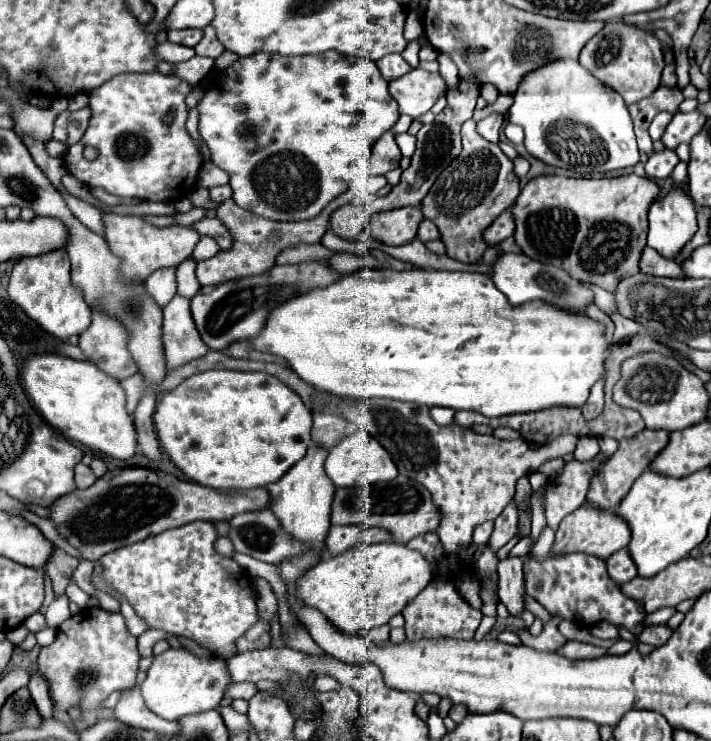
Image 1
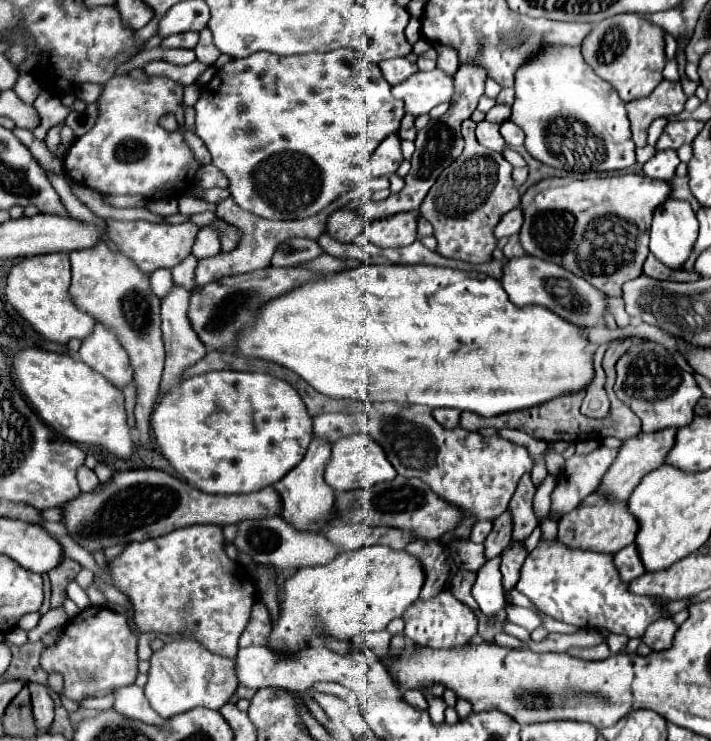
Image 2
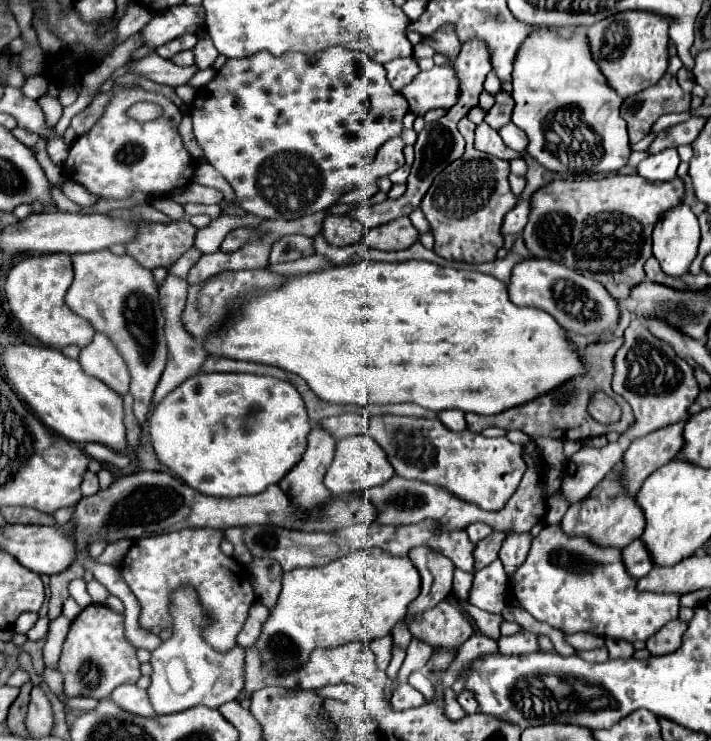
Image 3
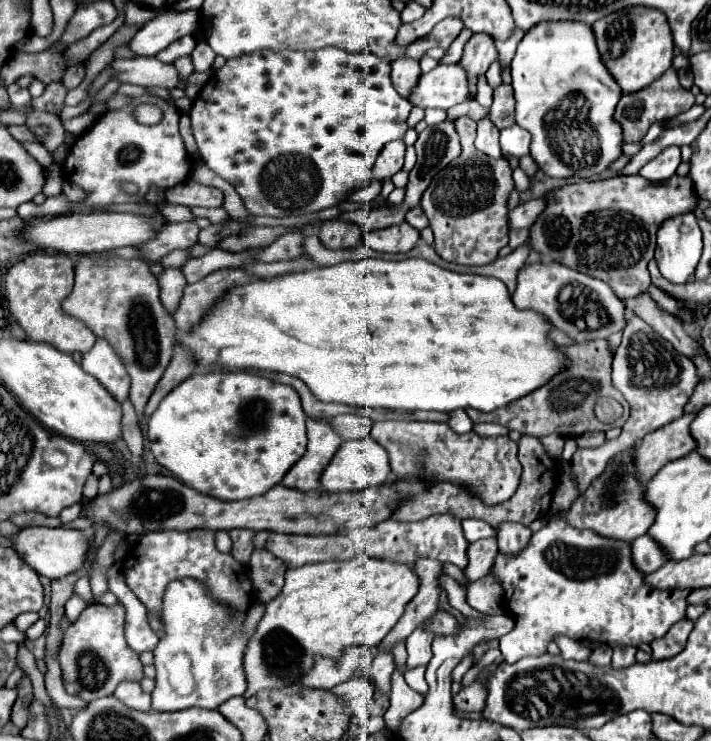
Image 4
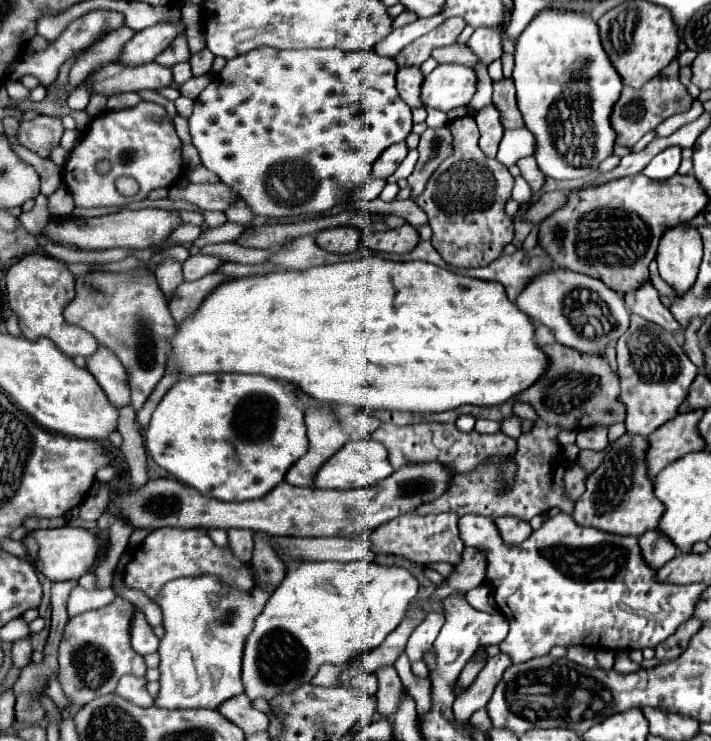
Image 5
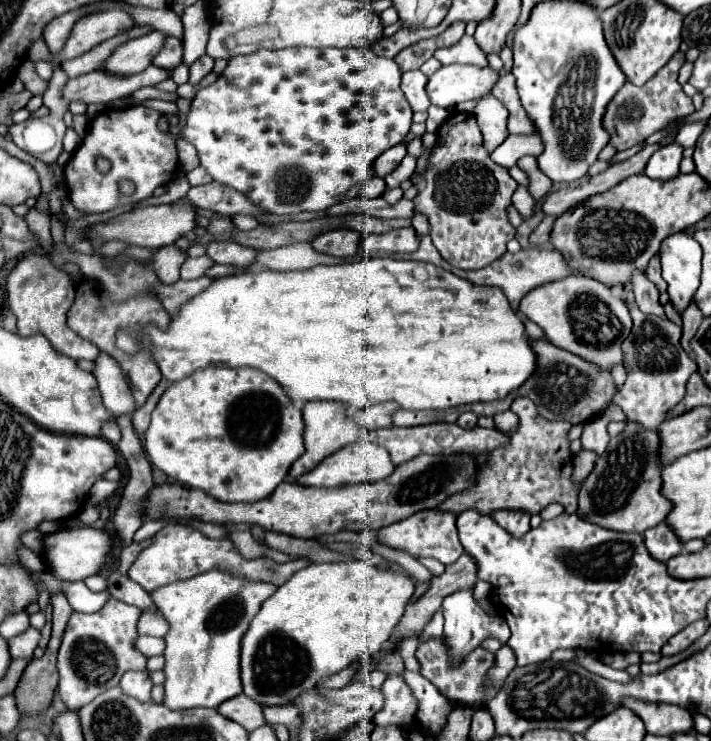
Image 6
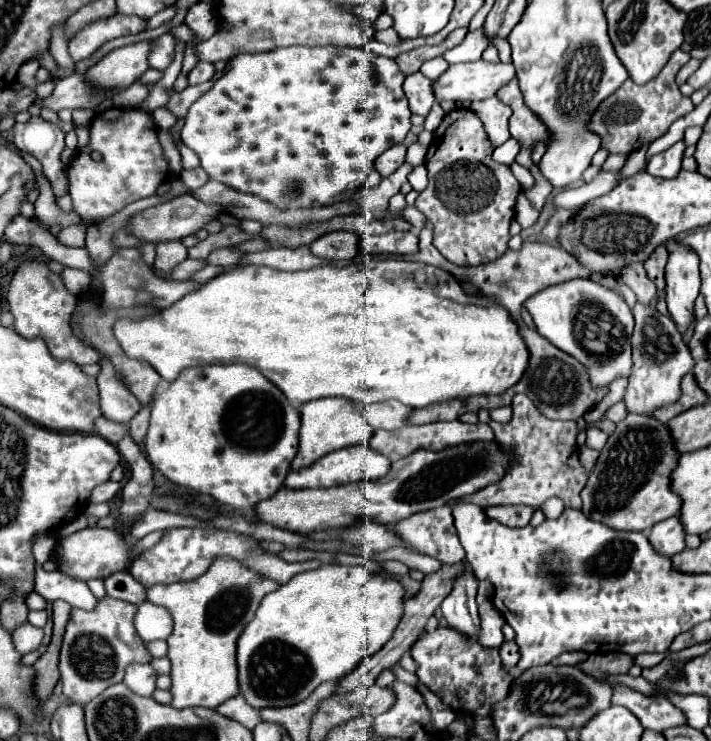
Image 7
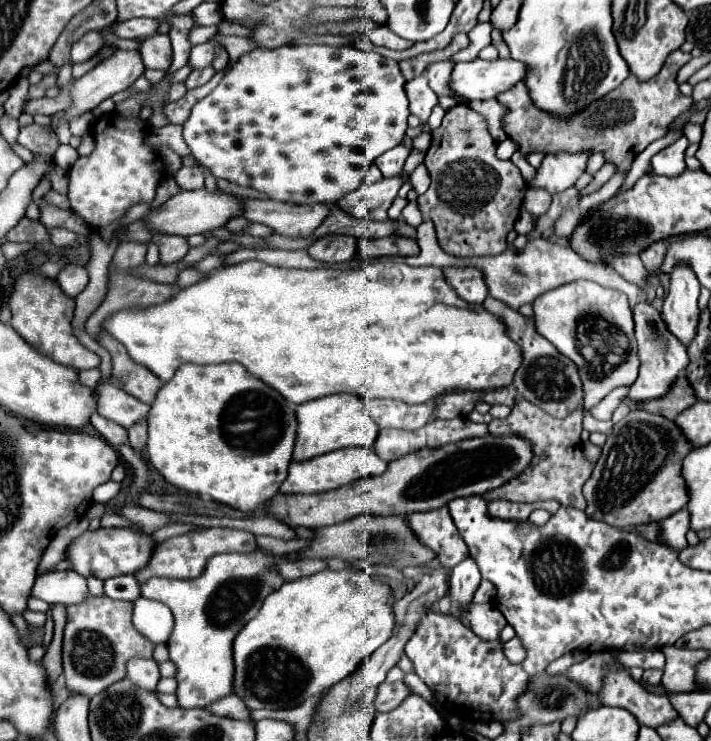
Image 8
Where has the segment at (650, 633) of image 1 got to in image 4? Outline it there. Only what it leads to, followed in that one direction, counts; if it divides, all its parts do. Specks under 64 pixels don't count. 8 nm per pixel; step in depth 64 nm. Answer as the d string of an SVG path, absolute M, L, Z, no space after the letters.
M692 620L676 622L664 638L650 644L652 646L652 660L666 660L666 658L680 654L686 646L686 640L688 640L688 634L692 632L692 628L694 628Z

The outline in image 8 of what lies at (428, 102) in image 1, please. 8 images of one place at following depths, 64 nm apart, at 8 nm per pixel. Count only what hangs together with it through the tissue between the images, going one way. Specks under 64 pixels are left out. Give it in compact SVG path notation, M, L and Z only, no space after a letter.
M476 58L454 66L450 86L468 100L496 98L504 90L510 90L514 84L522 82L526 72L528 64L514 58L498 58L490 62Z

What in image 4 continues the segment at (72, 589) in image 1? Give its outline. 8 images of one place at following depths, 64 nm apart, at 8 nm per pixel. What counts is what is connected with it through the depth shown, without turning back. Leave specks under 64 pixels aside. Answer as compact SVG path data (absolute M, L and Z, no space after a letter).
M82 576L82 578L76 582L74 594L82 596L84 600L90 600L90 598L92 598L92 592L90 592L90 578L88 578L88 576Z

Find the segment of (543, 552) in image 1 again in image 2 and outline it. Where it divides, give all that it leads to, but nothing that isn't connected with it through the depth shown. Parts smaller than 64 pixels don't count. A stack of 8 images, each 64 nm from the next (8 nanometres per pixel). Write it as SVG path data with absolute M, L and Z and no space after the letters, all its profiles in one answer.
M546 519L540 524L542 539L546 541L553 540L558 532L558 525L556 521Z

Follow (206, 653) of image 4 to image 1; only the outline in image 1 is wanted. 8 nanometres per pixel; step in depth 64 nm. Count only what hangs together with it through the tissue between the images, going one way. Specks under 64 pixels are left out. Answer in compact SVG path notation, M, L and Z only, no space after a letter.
M168 648L166 652L154 656L152 666L148 670L148 678L140 688L146 706L154 714L164 720L178 720L188 714L216 710L220 706L220 700L224 698L228 684L232 684L232 678L228 674L226 660L220 660L216 656L200 658L186 648Z

